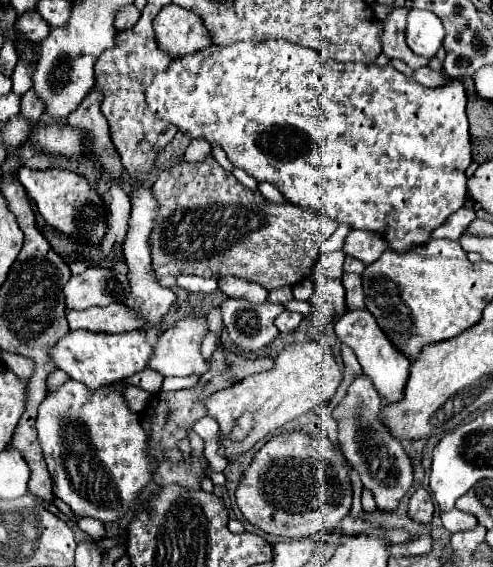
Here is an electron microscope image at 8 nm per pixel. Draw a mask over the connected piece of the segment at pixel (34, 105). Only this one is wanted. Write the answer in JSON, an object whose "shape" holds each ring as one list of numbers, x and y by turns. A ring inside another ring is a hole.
{"shape":[[29,89,29,91,23,95,23,99,21,99,21,115,23,115,25,119,29,119,29,121,39,121,39,117,41,117,43,111,45,111,43,101,37,97,35,89]]}

